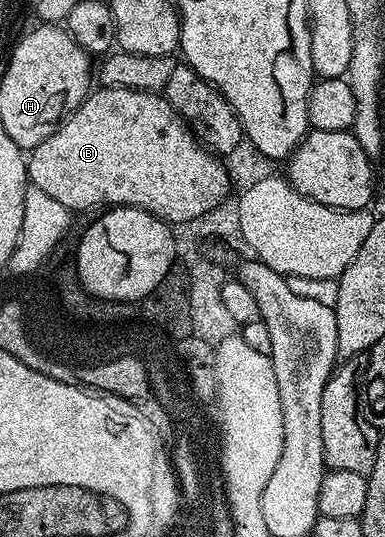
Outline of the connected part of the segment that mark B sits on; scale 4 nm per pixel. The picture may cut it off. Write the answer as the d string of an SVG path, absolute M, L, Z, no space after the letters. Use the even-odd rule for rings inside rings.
M99 87L94 91L88 92L86 99L75 108L74 113L70 114L53 131L53 135L49 135L49 139L45 139L38 147L30 150L27 157L27 176L34 188L45 191L45 195L49 195L49 199L57 199L57 203L61 203L66 209L78 211L78 209L96 208L95 210L98 210L100 207L128 205L129 207L137 207L138 209L149 211L153 216L159 217L168 223L176 223L175 221L198 222L200 217L205 216L207 212L213 211L222 201L227 200L233 189L233 184L224 162L216 154L212 153L206 145L197 140L195 134L191 132L191 126L169 104L166 96L158 93L137 91L136 89L109 89L106 87Z

